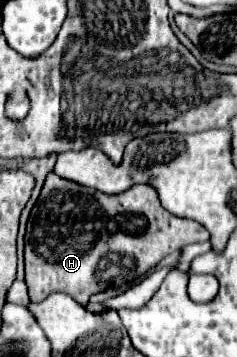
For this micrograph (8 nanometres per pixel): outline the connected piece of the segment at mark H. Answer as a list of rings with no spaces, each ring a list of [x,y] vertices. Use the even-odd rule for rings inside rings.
[[[50,173],[26,227],[24,259],[30,301],[38,303],[50,293],[62,291],[86,305],[90,295],[102,289],[106,291],[110,287],[120,289],[132,285],[124,281],[126,267],[132,269],[132,265],[136,265],[138,277],[144,277],[166,255],[180,251],[184,245],[204,243],[208,239],[210,233],[200,223],[184,217],[172,217],[172,213],[160,205],[158,193],[152,185],[140,183],[124,193],[106,195]]]

